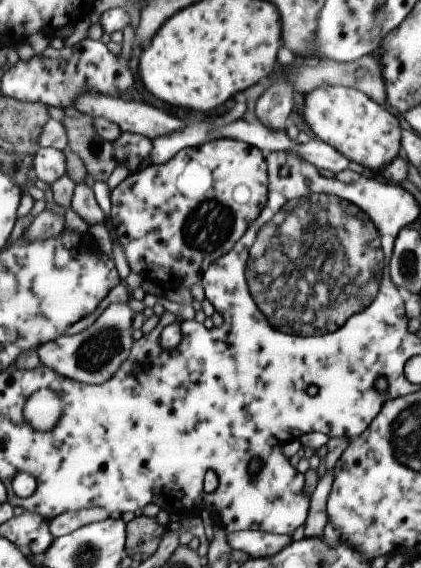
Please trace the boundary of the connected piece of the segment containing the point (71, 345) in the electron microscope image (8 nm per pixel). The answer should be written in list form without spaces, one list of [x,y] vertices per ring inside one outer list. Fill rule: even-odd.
[[[110,303],[100,312],[100,315],[88,326],[77,334],[71,336],[60,335],[54,340],[44,342],[35,350],[39,364],[46,366],[60,376],[72,380],[98,385],[106,380],[120,368],[126,360],[130,344],[132,344],[131,320],[133,312],[125,303]]]

